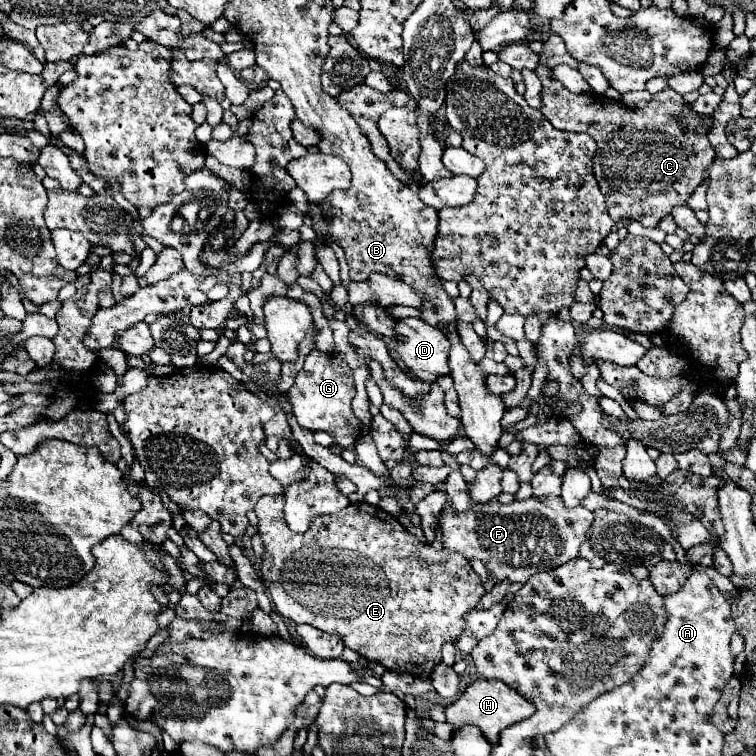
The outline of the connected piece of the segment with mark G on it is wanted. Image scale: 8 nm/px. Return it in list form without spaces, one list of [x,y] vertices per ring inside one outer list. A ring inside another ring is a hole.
[[[311,350],[305,358],[303,368],[295,376],[295,384],[285,394],[293,406],[297,422],[307,430],[323,430],[333,436],[335,444],[341,448],[351,448],[359,438],[359,420],[353,414],[351,400],[355,396],[353,372],[349,364],[339,354],[325,354]]]

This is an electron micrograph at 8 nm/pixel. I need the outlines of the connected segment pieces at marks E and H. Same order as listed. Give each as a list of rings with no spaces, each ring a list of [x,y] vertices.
[[[261,496],[259,502],[255,504],[255,512],[259,516],[259,534],[261,534],[263,546],[265,546],[265,552],[261,556],[261,578],[263,578],[263,586],[265,586],[267,594],[271,596],[271,600],[275,604],[275,610],[283,618],[293,620],[295,624],[309,624],[323,632],[337,634],[347,648],[359,652],[363,658],[379,660],[387,670],[409,672],[413,676],[429,676],[431,670],[441,662],[441,646],[447,642],[457,642],[457,638],[461,636],[463,626],[465,626],[465,614],[471,608],[475,608],[475,604],[485,594],[485,586],[483,586],[479,574],[467,564],[467,558],[463,558],[461,554],[449,552],[449,550],[435,550],[433,546],[419,542],[411,532],[407,532],[405,526],[401,526],[395,520],[395,516],[383,512],[377,506],[359,502],[359,504],[349,504],[347,508],[343,508],[343,512],[317,516],[305,534],[295,534],[287,528],[287,522],[283,516],[283,496]]]
[[[477,680],[477,682],[467,686],[467,690],[463,692],[463,696],[459,700],[455,700],[453,704],[449,704],[445,708],[445,722],[451,724],[453,728],[461,728],[461,726],[467,726],[467,724],[477,726],[485,734],[485,738],[491,744],[495,744],[499,740],[499,734],[501,734],[503,728],[529,718],[531,712],[535,712],[535,708],[527,700],[523,700],[507,684],[489,682],[489,680]]]

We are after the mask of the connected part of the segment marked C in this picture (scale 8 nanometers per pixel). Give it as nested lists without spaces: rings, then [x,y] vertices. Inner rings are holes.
[[[537,66],[535,74],[543,84],[541,92],[541,114],[557,128],[565,132],[585,132],[597,140],[597,154],[593,158],[593,174],[603,196],[615,202],[615,210],[627,212],[627,218],[639,220],[643,226],[655,228],[661,218],[669,216],[675,206],[685,206],[693,190],[703,182],[705,170],[713,164],[715,154],[703,132],[689,132],[679,128],[673,120],[677,116],[683,98],[673,90],[665,88],[655,94],[653,102],[645,108],[627,108],[609,100],[607,96],[595,94],[571,94],[559,80],[553,80],[553,72],[547,66]]]

